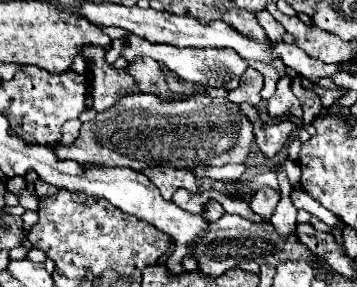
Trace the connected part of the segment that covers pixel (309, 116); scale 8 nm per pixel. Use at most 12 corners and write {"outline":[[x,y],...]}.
{"outline":[[300,75],[292,81],[294,95],[302,101],[302,121],[310,125],[324,107],[312,89],[302,87]]}

